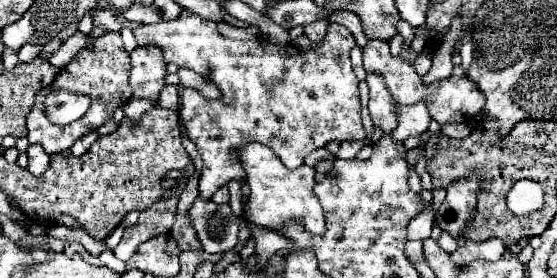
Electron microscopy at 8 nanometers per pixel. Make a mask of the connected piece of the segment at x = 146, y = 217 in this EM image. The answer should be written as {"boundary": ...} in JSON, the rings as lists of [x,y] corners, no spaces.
{"boundary":[[[190,164],[186,170],[184,170],[184,176],[178,180],[178,190],[174,196],[170,198],[164,198],[164,200],[158,200],[154,206],[150,206],[148,210],[140,212],[140,218],[138,218],[138,224],[132,226],[132,228],[126,228],[124,230],[124,236],[120,240],[120,244],[116,246],[114,250],[114,256],[128,262],[136,248],[154,238],[154,234],[162,234],[162,232],[170,232],[172,224],[174,224],[174,216],[176,216],[176,204],[178,204],[178,198],[180,198],[180,192],[184,190],[186,182],[188,182],[188,174],[194,166]]]}

